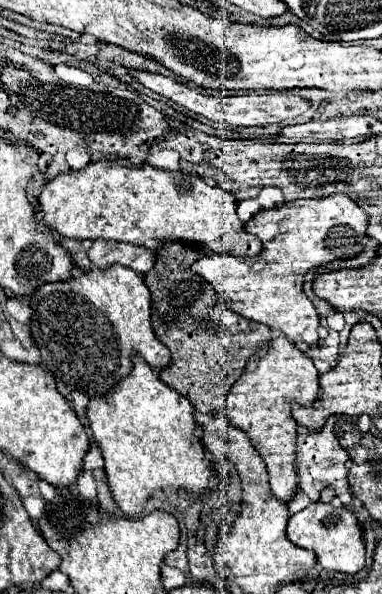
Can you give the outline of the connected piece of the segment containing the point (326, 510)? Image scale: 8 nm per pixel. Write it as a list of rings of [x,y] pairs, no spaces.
[[[318,501],[318,503],[310,503],[304,511],[294,513],[288,521],[288,539],[292,543],[296,543],[298,547],[314,551],[318,563],[324,569],[354,575],[364,567],[364,553],[366,551],[364,551],[362,529],[358,525],[356,515],[342,505]]]

